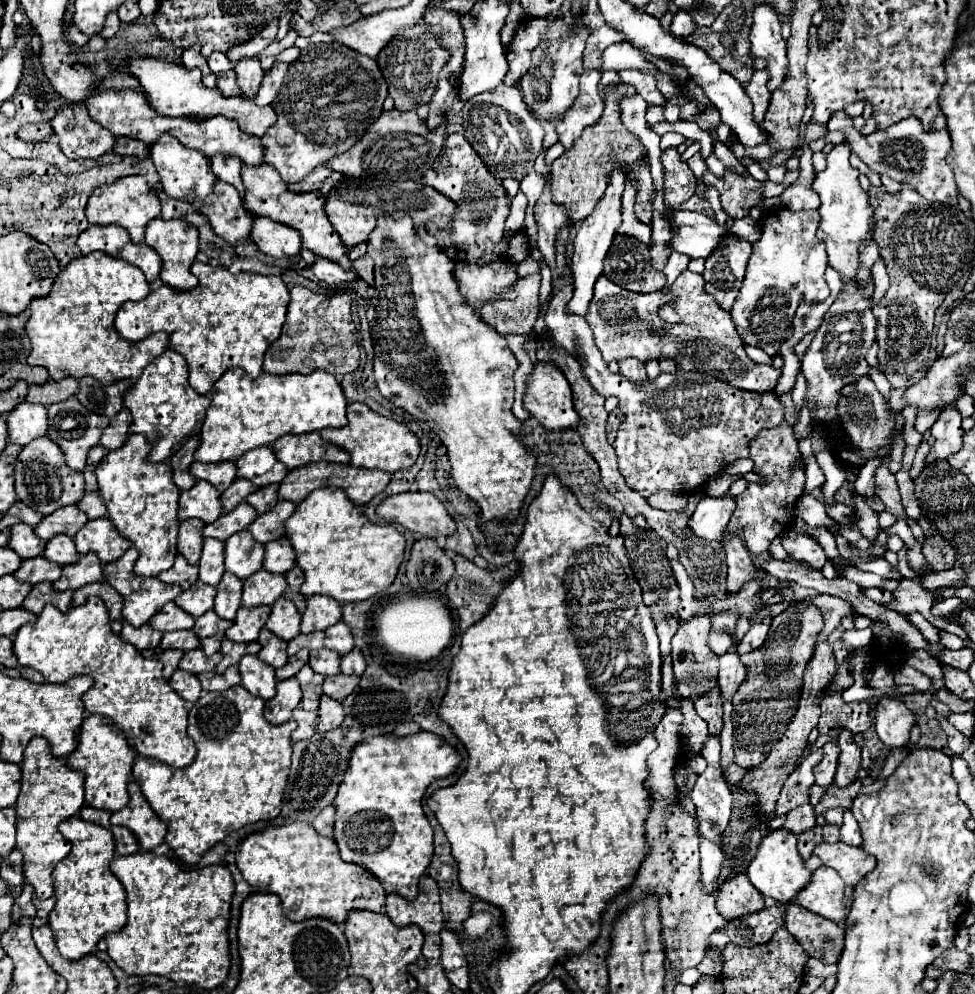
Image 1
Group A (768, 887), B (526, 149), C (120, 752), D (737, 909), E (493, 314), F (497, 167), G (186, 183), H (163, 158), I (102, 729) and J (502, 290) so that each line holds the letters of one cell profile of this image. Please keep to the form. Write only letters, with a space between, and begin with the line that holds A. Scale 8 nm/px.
A
B F
C I
D
E
G H
J

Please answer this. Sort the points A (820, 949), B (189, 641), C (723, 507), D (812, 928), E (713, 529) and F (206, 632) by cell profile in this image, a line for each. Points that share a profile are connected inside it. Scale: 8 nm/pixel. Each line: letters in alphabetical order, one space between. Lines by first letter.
A D
B
C E
F

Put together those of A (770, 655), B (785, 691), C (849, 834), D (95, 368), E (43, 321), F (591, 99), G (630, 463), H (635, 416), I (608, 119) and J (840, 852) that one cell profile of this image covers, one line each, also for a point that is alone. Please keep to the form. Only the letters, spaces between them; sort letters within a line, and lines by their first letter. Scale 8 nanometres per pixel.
A B
C
D E
F
G H
I
J

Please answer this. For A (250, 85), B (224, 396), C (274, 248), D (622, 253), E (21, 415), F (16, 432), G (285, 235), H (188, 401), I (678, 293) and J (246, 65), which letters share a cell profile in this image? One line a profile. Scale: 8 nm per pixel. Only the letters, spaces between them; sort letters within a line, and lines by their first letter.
A J
B
C G
D
E F
H
I

